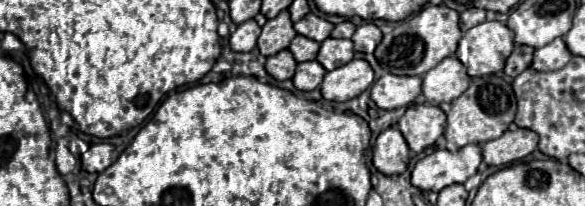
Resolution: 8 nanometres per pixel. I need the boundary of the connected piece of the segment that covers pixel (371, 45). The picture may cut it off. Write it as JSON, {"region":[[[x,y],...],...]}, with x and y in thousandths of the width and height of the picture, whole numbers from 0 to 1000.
{"region":[[[626,112],[626,121],[612,131],[609,160],[602,170],[605,248],[615,248],[615,257],[639,257],[643,218],[650,209],[650,189],[653,189],[653,150],[650,150],[639,112]]]}

